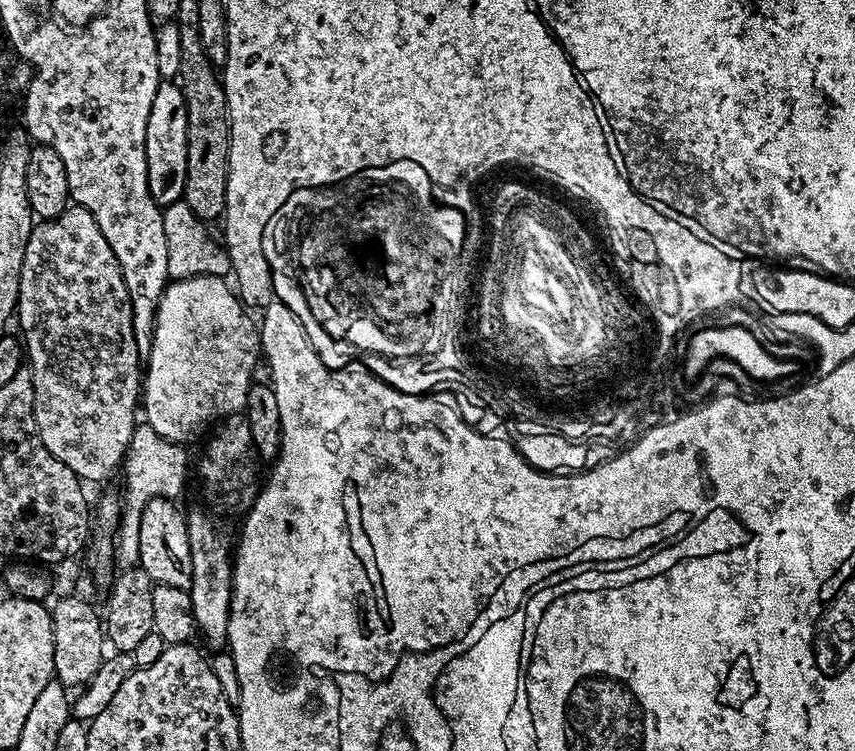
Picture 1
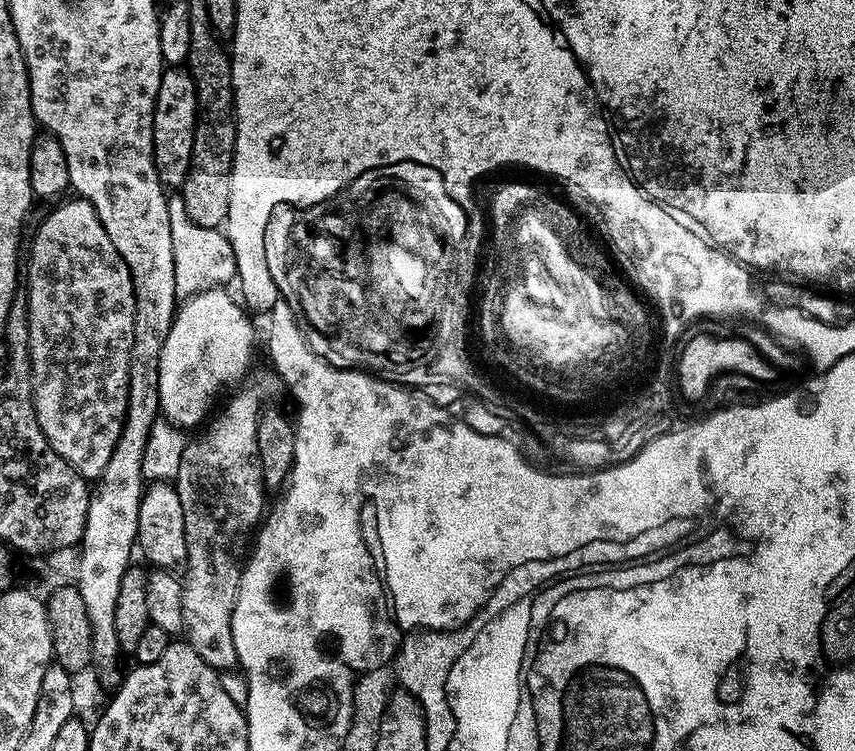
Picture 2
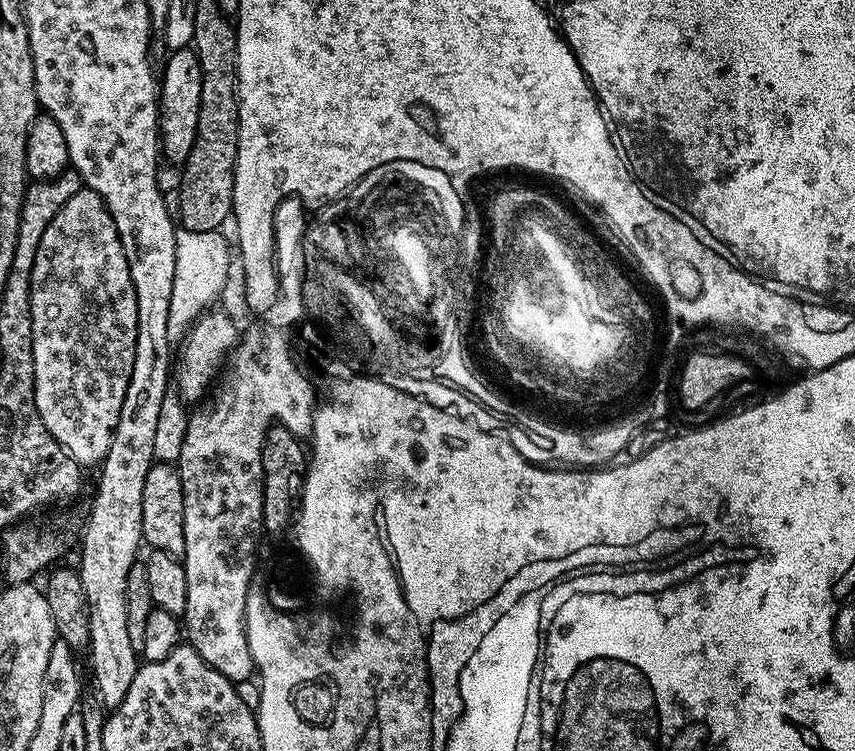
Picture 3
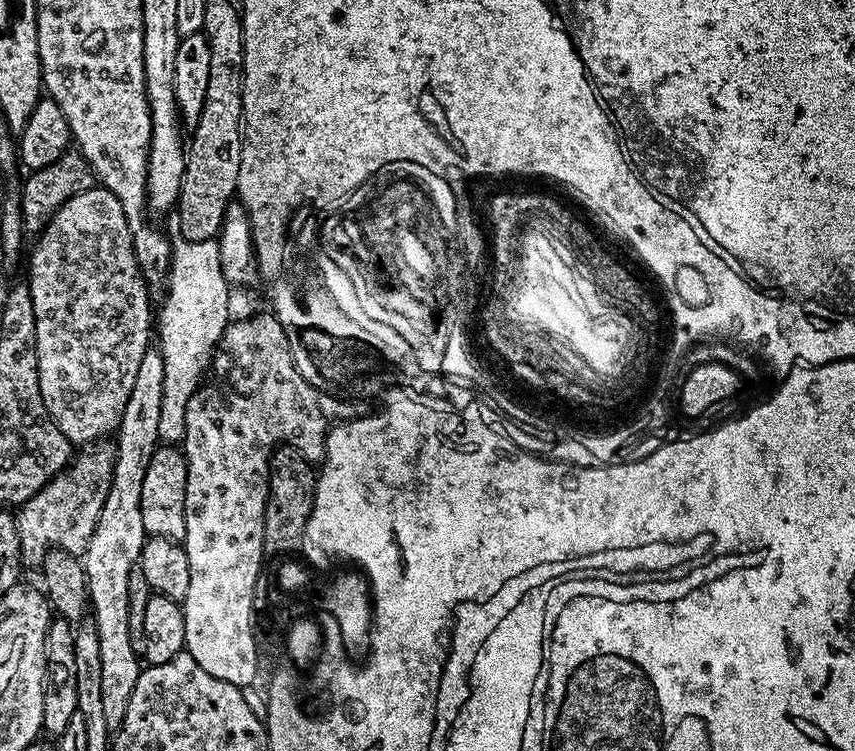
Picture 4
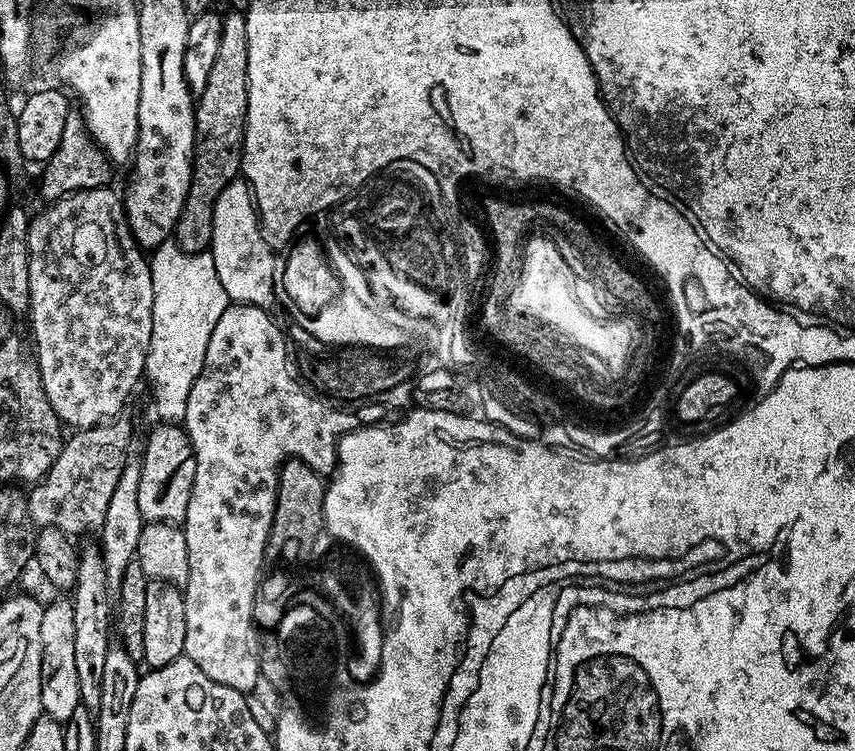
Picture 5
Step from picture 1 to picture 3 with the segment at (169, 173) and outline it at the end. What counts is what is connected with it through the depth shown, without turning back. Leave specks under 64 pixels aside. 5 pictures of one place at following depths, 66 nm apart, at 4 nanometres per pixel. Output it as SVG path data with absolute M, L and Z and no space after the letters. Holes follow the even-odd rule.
M189 46L167 53L164 76L158 80L158 131L163 159L176 166L182 166L194 150L194 138L198 130L198 110L202 102L202 70L195 48Z

